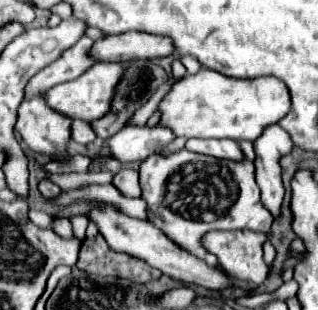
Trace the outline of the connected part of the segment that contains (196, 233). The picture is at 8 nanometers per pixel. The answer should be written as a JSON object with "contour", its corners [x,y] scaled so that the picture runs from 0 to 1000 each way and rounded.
{"contour":[[[566,484],[535,503],[478,497],[472,510],[447,516],[440,529],[440,606],[447,639],[465,665],[465,716],[497,729],[535,774],[560,781],[572,806],[597,806],[616,832],[635,832],[654,858],[679,858],[679,839],[660,813],[629,794],[635,755],[654,742],[799,742],[799,748],[843,748],[855,729],[862,697],[830,671],[818,652],[818,613],[799,587],[799,529],[786,516],[692,516],[642,497],[610,497],[591,484]]]}

